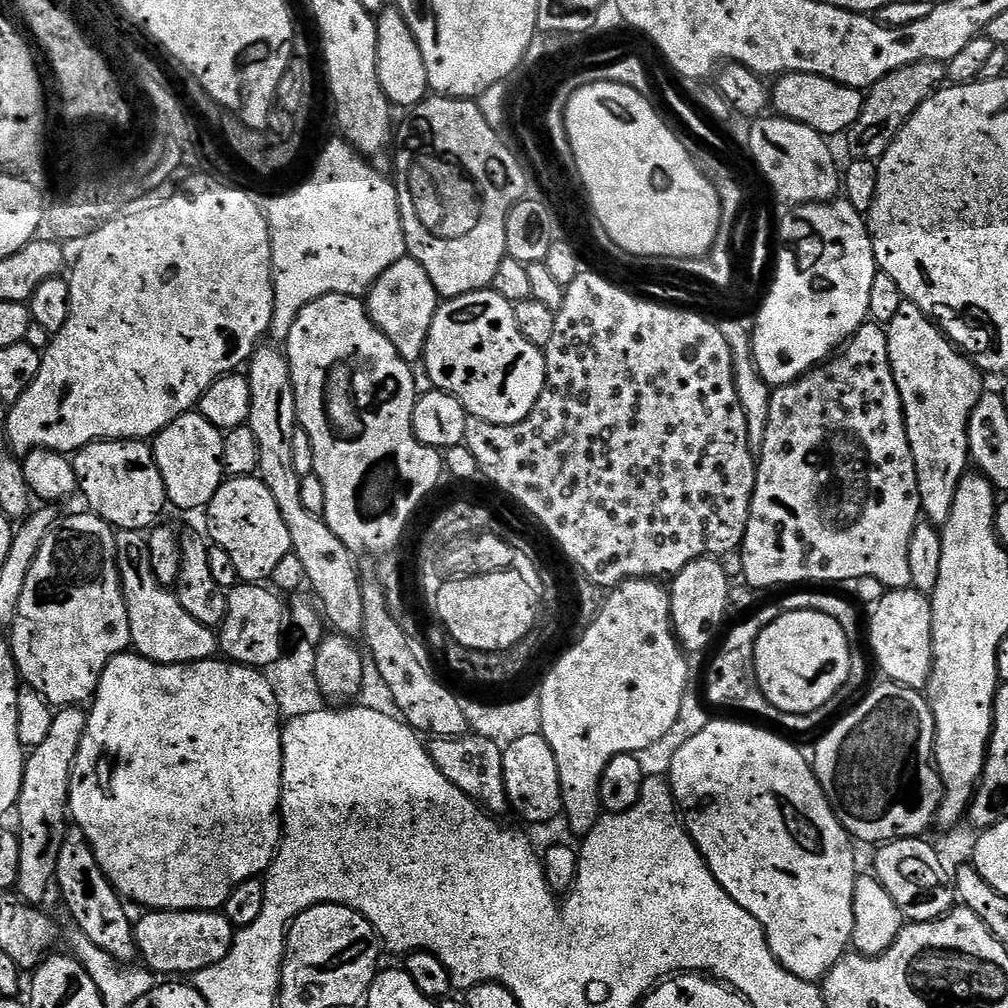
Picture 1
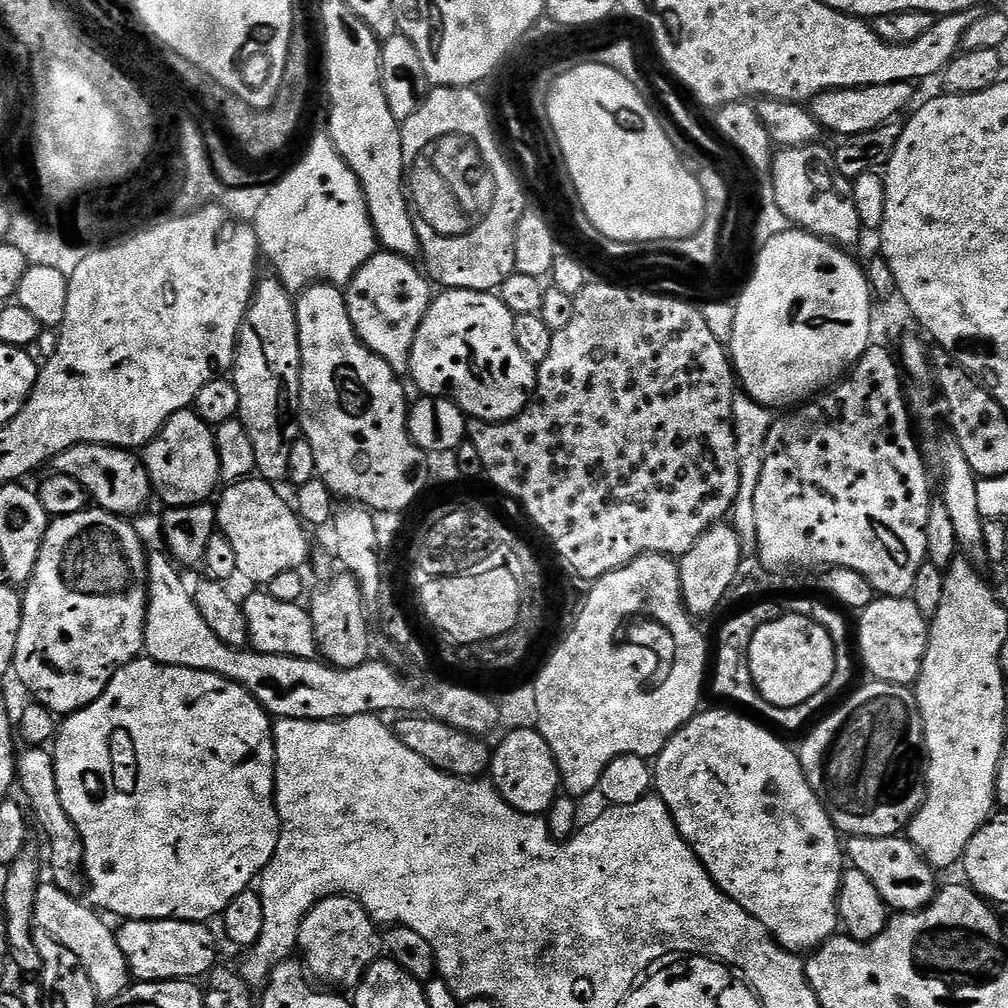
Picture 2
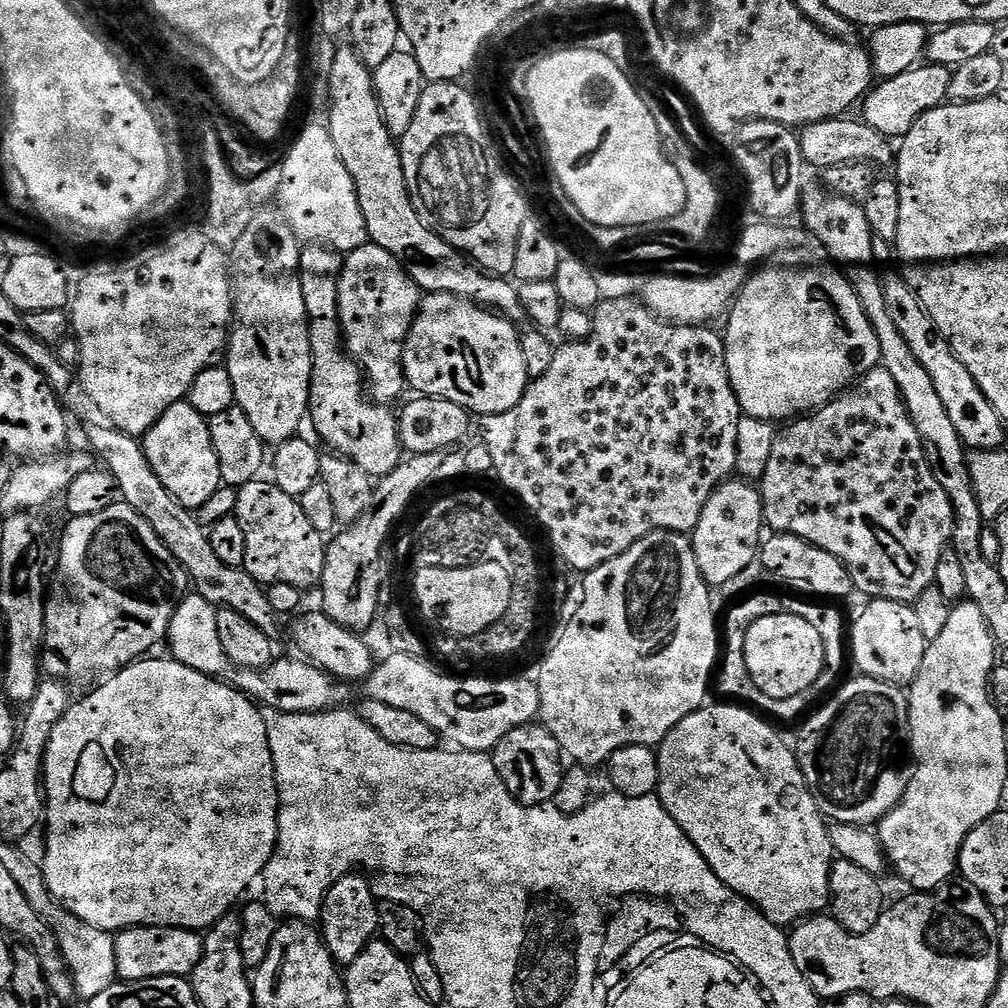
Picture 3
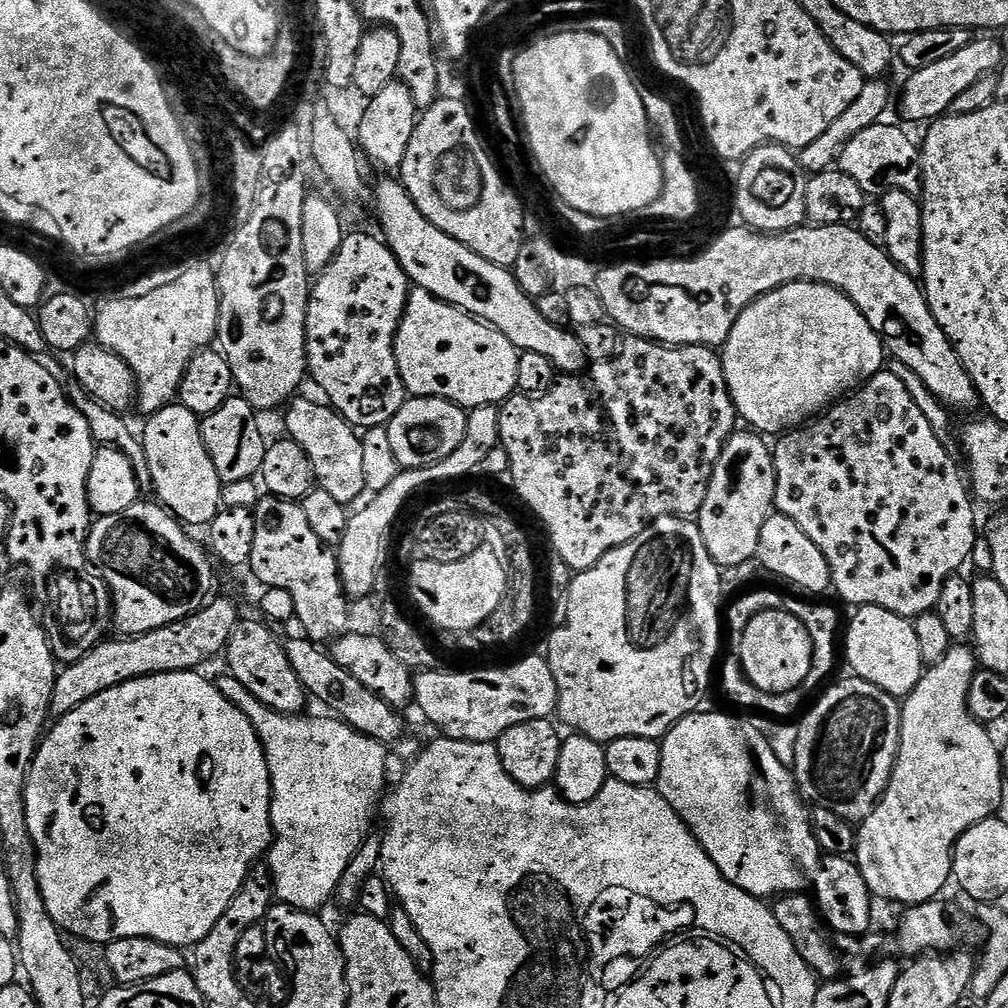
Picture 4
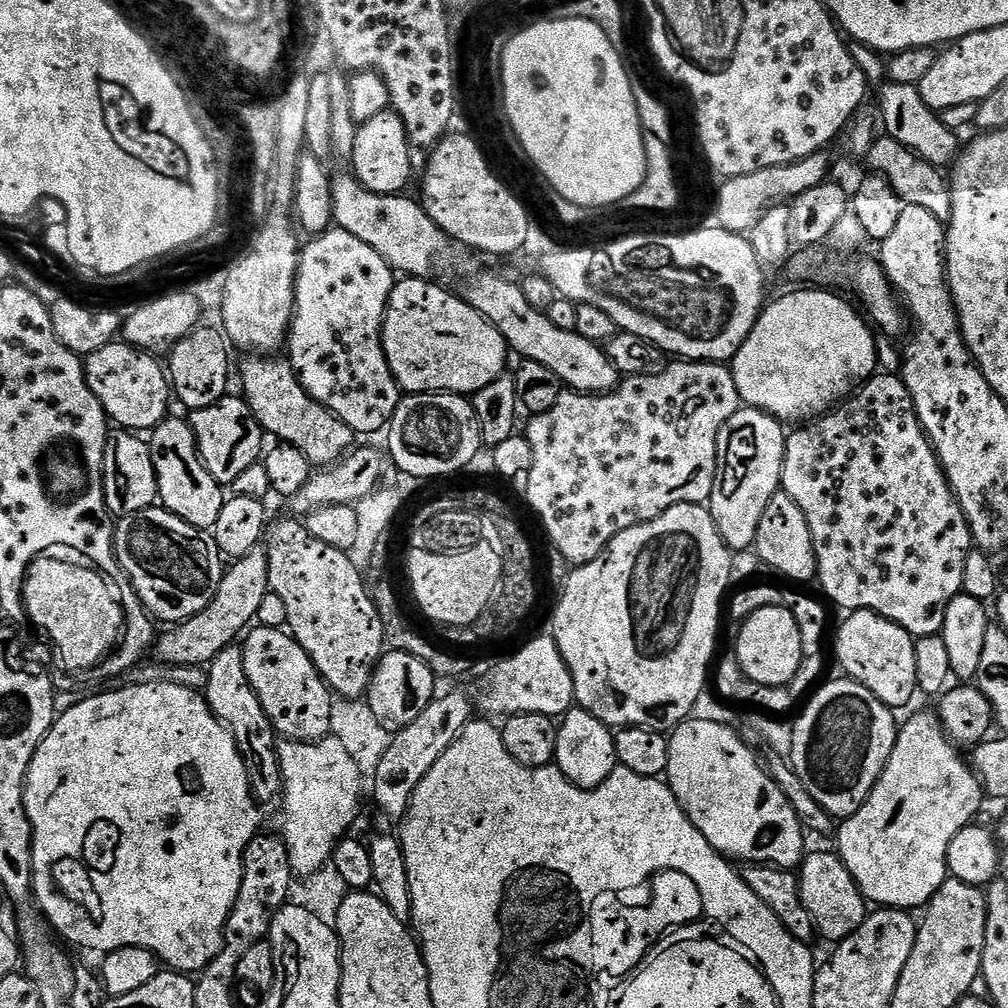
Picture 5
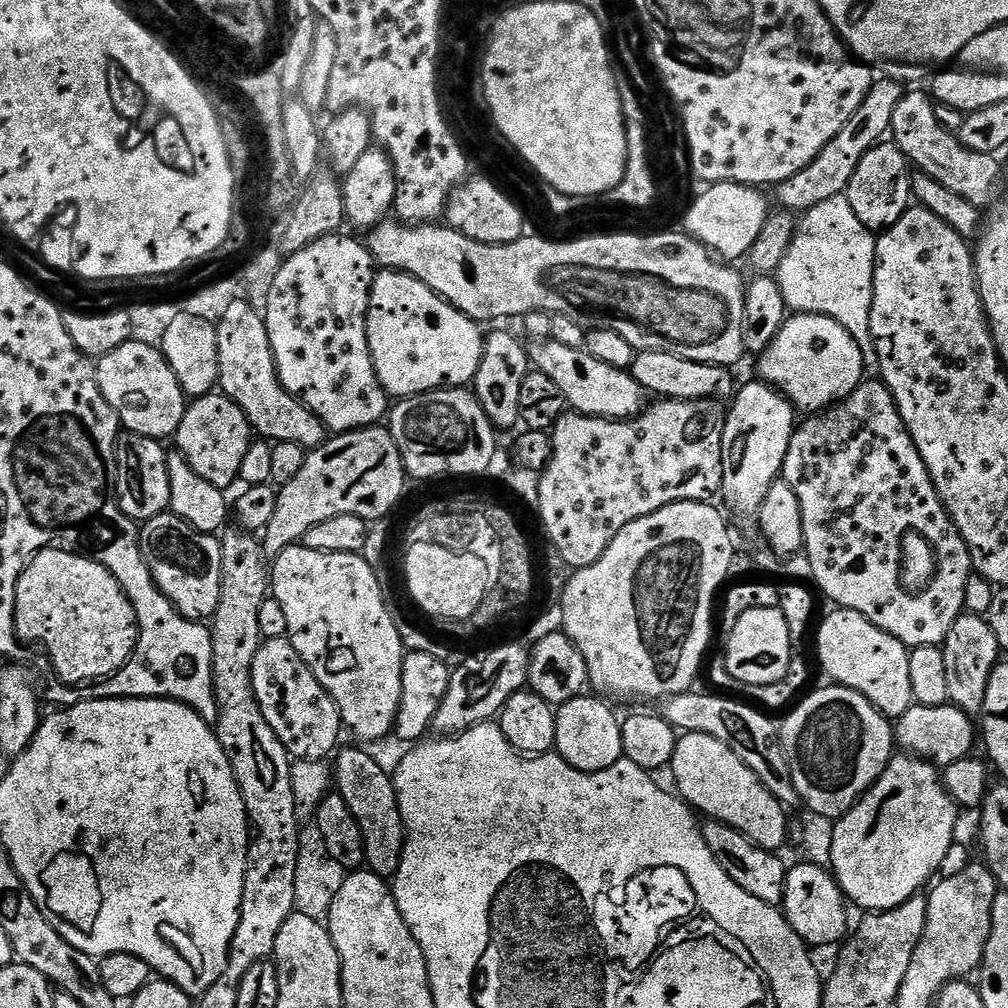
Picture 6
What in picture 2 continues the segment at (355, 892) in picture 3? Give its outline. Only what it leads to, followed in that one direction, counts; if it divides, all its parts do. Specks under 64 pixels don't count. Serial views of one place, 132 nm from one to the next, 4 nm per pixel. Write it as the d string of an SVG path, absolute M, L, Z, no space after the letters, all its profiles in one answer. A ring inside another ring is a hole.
M343 894L327 896L304 916L298 952L313 977L316 975L320 980L329 980L333 989L352 990L381 955L382 936L376 931L376 921L368 917L368 911L355 898Z

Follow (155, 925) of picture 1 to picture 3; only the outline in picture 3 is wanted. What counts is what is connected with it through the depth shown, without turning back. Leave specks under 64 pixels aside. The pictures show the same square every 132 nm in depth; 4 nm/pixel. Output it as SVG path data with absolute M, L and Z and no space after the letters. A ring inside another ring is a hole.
M123 928L115 933L114 953L121 981L149 980L155 976L191 977L202 962L204 938L191 928Z

